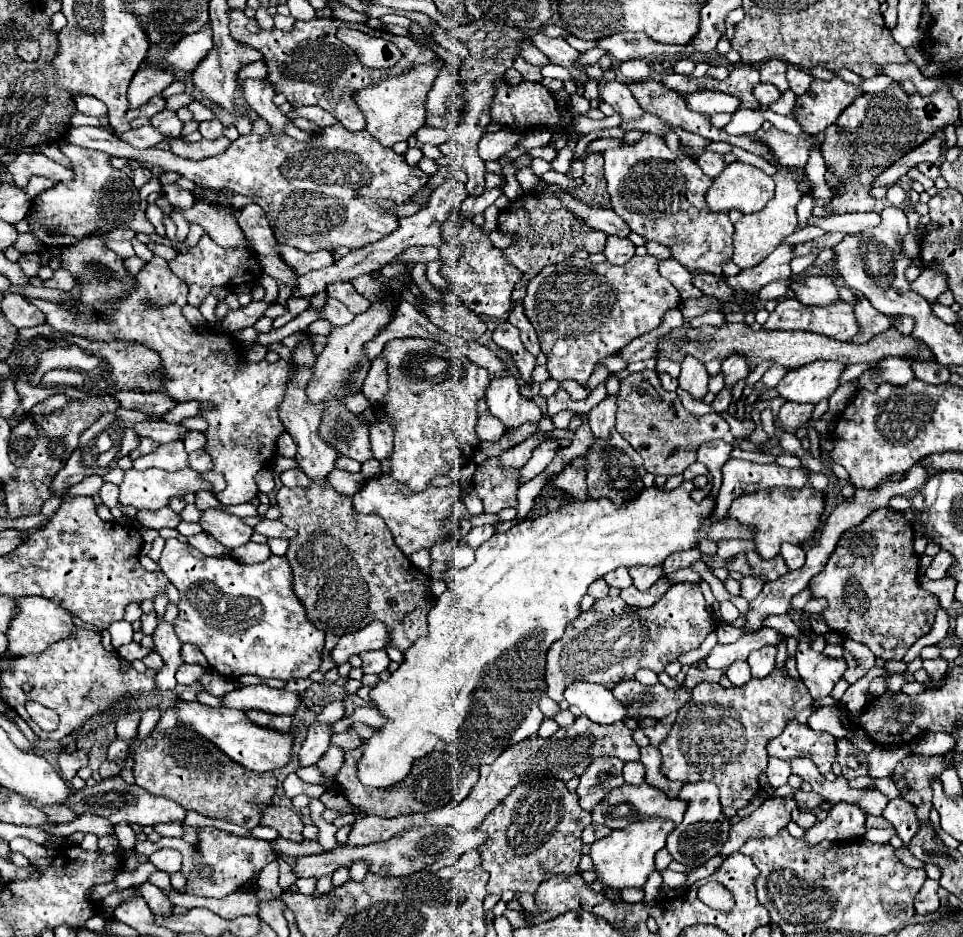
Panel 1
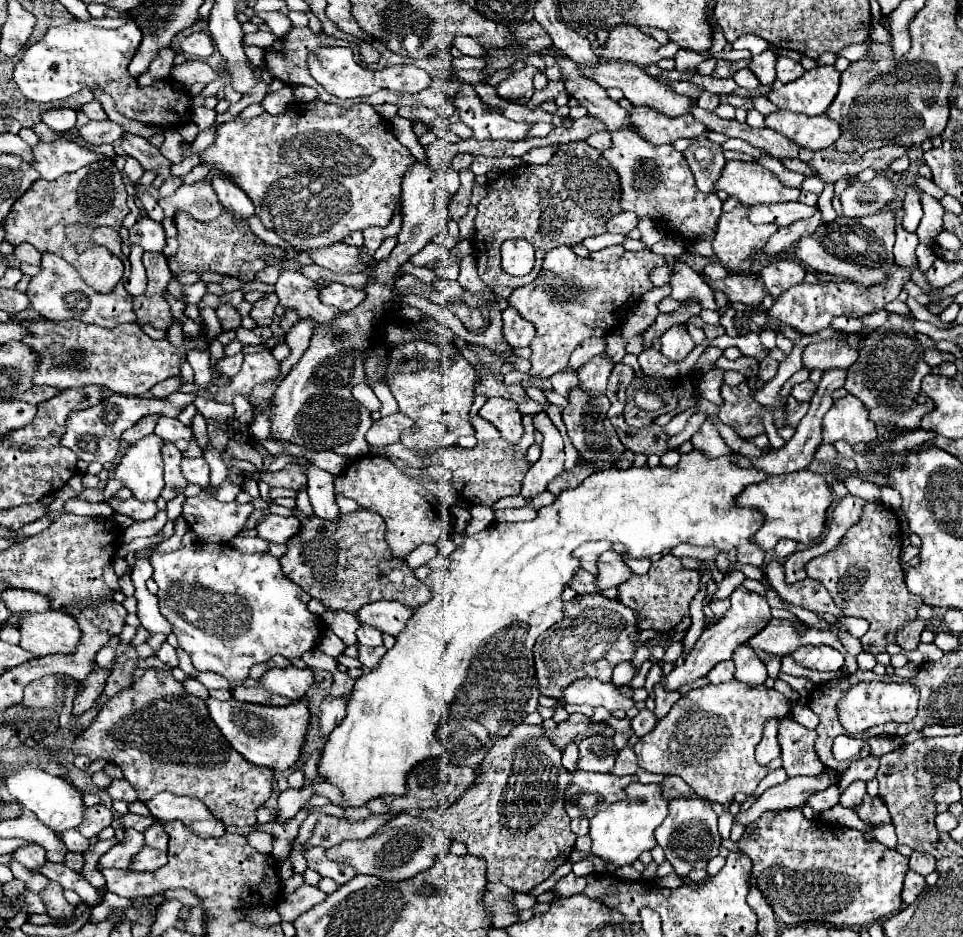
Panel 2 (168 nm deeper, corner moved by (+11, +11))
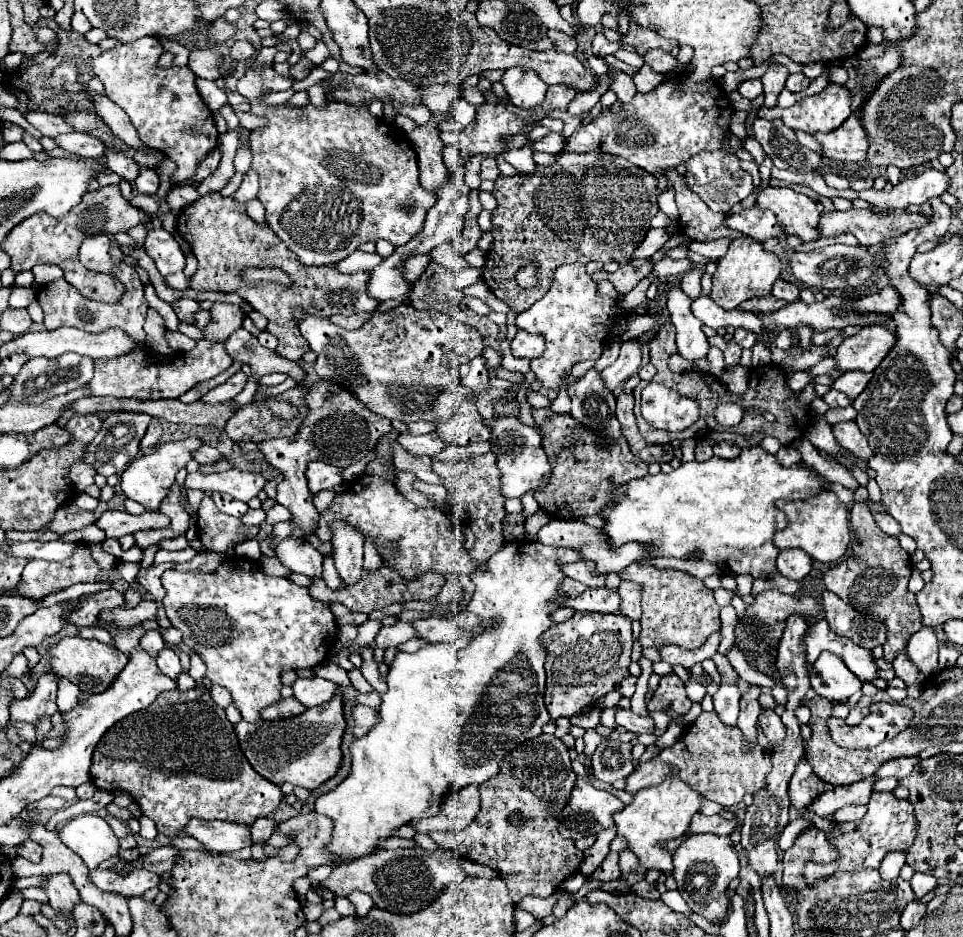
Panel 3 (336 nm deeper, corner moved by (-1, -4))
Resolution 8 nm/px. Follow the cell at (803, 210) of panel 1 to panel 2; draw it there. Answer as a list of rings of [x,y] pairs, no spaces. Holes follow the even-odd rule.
[[[809,176],[809,178],[805,178],[803,180],[803,184],[799,186],[799,190],[803,192],[815,192],[815,194],[821,194],[823,192],[823,180],[819,180],[819,178],[815,178],[815,176]]]

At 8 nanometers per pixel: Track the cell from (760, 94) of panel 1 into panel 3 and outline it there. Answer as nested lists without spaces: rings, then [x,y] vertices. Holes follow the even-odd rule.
[[[749,79],[749,81],[743,81],[737,91],[745,97],[745,99],[755,99],[757,95],[763,93],[763,85],[761,85],[761,79]]]

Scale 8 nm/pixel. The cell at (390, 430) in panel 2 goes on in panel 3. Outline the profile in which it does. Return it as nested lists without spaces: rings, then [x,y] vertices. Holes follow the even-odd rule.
[[[433,431],[433,433],[427,433],[427,435],[399,435],[397,441],[415,457],[421,457],[421,455],[437,455],[443,447],[445,447],[445,441],[439,439],[439,435]]]

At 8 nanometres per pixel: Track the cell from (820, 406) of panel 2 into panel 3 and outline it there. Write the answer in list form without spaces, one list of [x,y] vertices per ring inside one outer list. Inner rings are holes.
[[[847,371],[847,373],[843,373],[839,379],[835,379],[833,387],[835,387],[837,391],[843,391],[843,393],[847,393],[849,397],[855,399],[855,397],[865,389],[865,385],[869,383],[871,377],[873,377],[873,375],[871,375],[871,373],[865,373],[865,371]]]

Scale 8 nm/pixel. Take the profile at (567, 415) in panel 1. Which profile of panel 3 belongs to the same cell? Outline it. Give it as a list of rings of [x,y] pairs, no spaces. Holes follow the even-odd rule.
[[[489,451],[485,455],[469,457],[469,459],[457,461],[457,463],[453,463],[453,461],[433,461],[433,471],[443,479],[451,511],[457,513],[463,521],[467,521],[467,525],[471,527],[471,531],[477,537],[477,541],[473,545],[473,551],[469,551],[471,559],[475,563],[487,561],[489,557],[493,557],[503,547],[501,521],[505,517],[505,509],[503,509],[505,499],[501,499],[501,495],[499,495],[501,481],[499,481],[495,455]]]

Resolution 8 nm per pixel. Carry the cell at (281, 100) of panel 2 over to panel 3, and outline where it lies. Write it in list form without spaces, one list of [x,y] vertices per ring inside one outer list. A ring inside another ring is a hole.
[[[235,111],[235,115],[237,115],[237,119],[239,119],[239,123],[241,123],[241,127],[245,127],[245,129],[257,129],[257,127],[261,127],[261,125],[265,125],[265,119],[261,119],[261,117],[257,117],[257,115],[253,115],[253,113],[243,113],[243,111]]]

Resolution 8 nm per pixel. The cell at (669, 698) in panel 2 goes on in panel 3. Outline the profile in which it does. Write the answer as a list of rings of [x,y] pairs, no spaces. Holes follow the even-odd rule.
[[[669,673],[669,675],[661,677],[655,697],[653,697],[653,701],[649,701],[647,707],[649,707],[649,711],[661,711],[663,707],[669,707],[675,713],[685,715],[691,709],[691,701],[685,693],[683,681],[675,673]]]

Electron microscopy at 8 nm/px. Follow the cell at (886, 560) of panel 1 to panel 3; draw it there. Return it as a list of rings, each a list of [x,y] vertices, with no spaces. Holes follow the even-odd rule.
[[[853,503],[849,519],[855,539],[851,543],[853,555],[841,561],[837,567],[831,567],[825,573],[823,583],[827,591],[833,591],[845,603],[857,607],[857,611],[873,613],[885,619],[885,625],[889,627],[889,639],[885,643],[885,661],[893,661],[905,647],[907,639],[921,629],[921,611],[915,603],[915,595],[907,589],[907,581],[911,577],[911,561],[907,551],[901,549],[897,537],[885,535],[875,525],[873,515],[865,503]]]

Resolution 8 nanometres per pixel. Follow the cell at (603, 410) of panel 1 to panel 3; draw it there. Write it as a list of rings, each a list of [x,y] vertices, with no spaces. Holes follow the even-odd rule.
[[[637,339],[637,343],[621,343],[621,355],[619,359],[609,365],[607,369],[601,371],[601,377],[605,381],[605,387],[609,387],[611,391],[619,389],[631,375],[637,373],[639,365],[641,365],[641,353],[643,353],[643,341]]]

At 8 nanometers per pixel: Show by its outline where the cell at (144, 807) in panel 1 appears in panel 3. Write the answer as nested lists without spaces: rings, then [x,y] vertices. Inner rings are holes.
[[[191,819],[189,827],[185,827],[185,833],[189,837],[195,837],[201,841],[207,849],[215,853],[229,853],[239,851],[243,847],[251,847],[251,827],[241,823],[229,823],[229,821],[203,821],[203,819]]]

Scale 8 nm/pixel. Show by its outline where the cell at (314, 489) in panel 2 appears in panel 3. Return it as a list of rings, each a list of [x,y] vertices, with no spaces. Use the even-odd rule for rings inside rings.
[[[335,521],[331,543],[335,547],[333,551],[335,569],[343,583],[345,585],[359,583],[363,571],[363,535],[357,535],[357,531],[345,527],[345,523]]]

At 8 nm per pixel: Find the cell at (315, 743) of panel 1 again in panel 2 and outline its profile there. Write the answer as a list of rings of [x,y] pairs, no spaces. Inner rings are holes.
[[[327,696],[321,702],[321,718],[319,718],[319,736],[327,738],[331,730],[345,718],[345,698]]]

